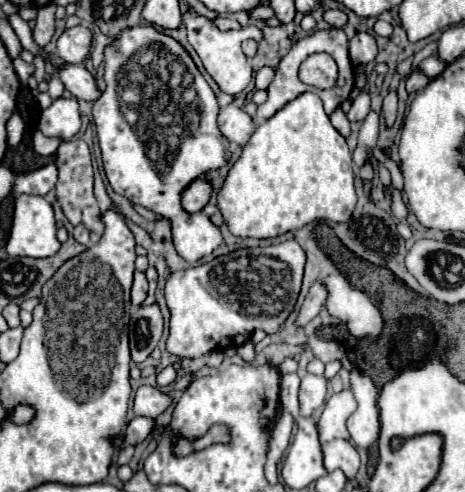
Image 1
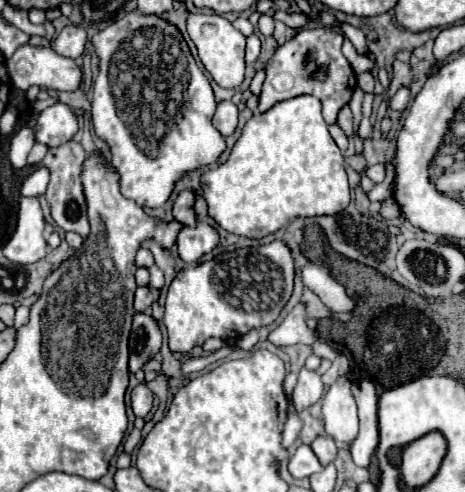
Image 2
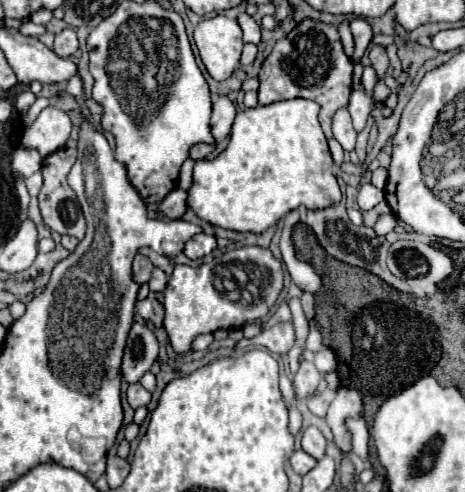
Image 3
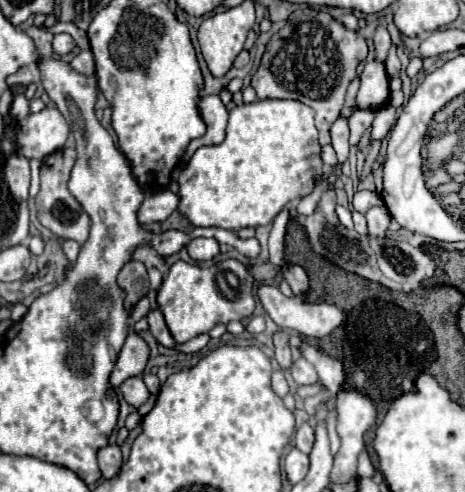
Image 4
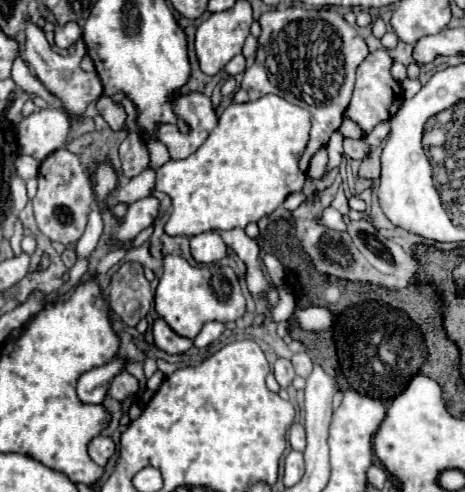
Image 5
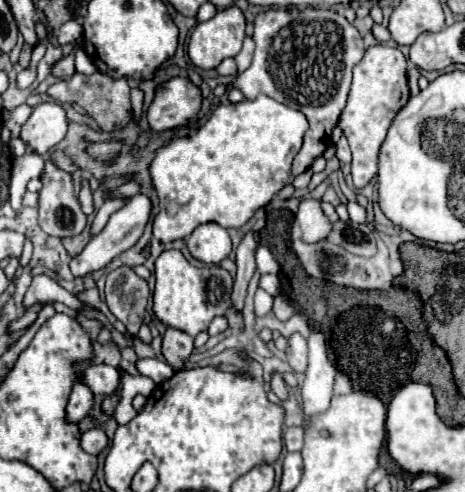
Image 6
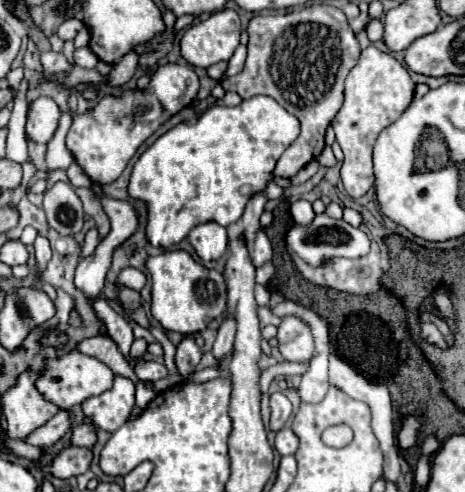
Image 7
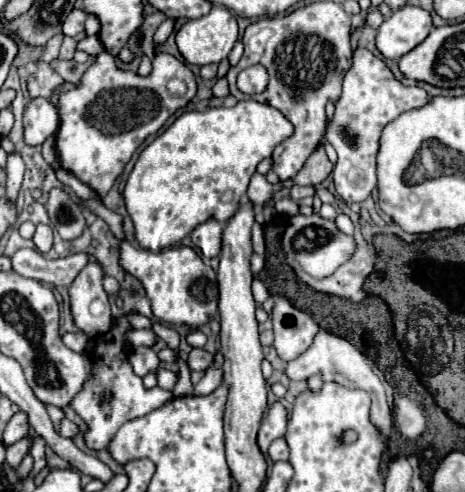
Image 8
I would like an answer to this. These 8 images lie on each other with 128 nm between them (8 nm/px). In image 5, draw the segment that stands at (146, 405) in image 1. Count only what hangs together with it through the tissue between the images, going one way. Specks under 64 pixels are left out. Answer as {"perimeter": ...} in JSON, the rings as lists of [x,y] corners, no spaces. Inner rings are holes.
{"perimeter":[[[122,370],[120,374],[114,376],[114,380],[108,386],[108,396],[116,398],[116,400],[124,400],[126,396],[130,396],[132,392],[138,390],[138,380],[134,376],[130,376],[126,370]]]}

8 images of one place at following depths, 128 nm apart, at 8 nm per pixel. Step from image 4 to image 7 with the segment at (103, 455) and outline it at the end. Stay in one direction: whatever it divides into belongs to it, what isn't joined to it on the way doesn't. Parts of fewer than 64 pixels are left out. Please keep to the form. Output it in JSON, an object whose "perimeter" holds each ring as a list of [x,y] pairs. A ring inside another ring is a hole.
{"perimeter":[[[80,424],[80,426],[74,426],[74,428],[72,428],[70,442],[72,442],[74,446],[90,448],[90,446],[96,442],[96,432],[94,432],[94,426],[92,426],[92,424]]]}

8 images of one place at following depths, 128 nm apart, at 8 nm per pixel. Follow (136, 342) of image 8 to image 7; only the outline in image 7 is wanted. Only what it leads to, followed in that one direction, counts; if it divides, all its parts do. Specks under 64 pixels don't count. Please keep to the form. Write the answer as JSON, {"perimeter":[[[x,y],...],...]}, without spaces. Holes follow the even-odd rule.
{"perimeter":[[[106,300],[94,302],[92,308],[94,308],[96,316],[106,322],[108,336],[118,344],[118,348],[120,348],[120,352],[126,356],[126,360],[130,360],[130,346],[132,346],[132,342],[134,342],[132,326],[122,318],[122,314],[118,314],[114,308],[110,308]]]}

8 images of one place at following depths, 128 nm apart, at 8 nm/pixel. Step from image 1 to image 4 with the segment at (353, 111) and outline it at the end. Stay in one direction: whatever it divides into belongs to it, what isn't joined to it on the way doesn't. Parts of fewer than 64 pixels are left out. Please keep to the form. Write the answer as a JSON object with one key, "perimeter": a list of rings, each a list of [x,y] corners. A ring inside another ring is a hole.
{"perimeter":[[[354,108],[354,114],[348,120],[348,126],[350,126],[350,144],[352,146],[360,142],[362,134],[370,128],[372,120],[374,120],[374,112],[372,110],[358,110],[358,108]]]}

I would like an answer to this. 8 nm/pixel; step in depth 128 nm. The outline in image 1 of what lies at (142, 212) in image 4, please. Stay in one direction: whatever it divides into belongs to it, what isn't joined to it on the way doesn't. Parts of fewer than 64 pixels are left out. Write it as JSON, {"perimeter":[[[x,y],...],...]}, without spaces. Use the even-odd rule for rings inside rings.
{"perimeter":[[[198,178],[198,180],[194,180],[194,182],[184,190],[182,208],[184,208],[188,214],[196,214],[196,212],[200,212],[200,210],[208,204],[210,196],[212,196],[212,186],[210,186],[206,180]]]}

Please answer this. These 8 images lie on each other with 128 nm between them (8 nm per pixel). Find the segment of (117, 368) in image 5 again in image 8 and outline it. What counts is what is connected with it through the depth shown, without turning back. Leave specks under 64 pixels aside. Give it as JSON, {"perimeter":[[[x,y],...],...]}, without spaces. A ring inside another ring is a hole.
{"perimeter":[[[22,438],[20,442],[8,446],[8,448],[6,448],[6,462],[8,462],[8,466],[10,466],[10,468],[16,468],[16,466],[22,462],[22,458],[24,458],[24,454],[28,452],[30,446],[32,446],[32,440],[30,440],[30,438]]]}

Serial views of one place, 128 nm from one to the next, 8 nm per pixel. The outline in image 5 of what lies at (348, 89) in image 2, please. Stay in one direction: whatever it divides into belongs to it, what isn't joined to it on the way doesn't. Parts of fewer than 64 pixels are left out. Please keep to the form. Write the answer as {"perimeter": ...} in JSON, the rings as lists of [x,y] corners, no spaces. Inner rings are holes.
{"perimeter":[[[288,6],[284,10],[268,10],[260,16],[260,36],[258,36],[258,52],[254,64],[244,72],[240,88],[248,92],[250,100],[258,100],[266,94],[276,94],[290,104],[306,108],[312,114],[312,130],[310,142],[300,158],[300,170],[306,172],[310,158],[316,150],[324,148],[342,124],[342,116],[350,104],[352,90],[354,90],[354,72],[360,62],[368,56],[366,42],[358,36],[358,32],[338,14],[328,8],[306,8],[306,6]]]}

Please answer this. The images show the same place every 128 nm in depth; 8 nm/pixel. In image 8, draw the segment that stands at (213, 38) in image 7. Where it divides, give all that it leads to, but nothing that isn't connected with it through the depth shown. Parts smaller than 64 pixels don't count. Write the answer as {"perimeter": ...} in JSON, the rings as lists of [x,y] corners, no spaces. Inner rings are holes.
{"perimeter":[[[214,4],[206,16],[196,18],[196,20],[188,20],[176,32],[176,46],[182,54],[182,58],[188,64],[196,64],[196,66],[204,66],[204,64],[224,60],[230,54],[236,40],[238,40],[236,18],[232,16],[232,12],[226,6],[218,6],[218,4]]]}

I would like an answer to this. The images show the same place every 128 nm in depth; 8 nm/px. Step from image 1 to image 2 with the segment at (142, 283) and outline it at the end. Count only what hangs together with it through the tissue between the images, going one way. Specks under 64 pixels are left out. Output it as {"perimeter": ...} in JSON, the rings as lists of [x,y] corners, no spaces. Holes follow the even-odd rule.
{"perimeter":[[[140,286],[140,288],[136,290],[136,300],[134,300],[136,312],[146,312],[152,302],[154,302],[154,298],[152,298],[152,294],[150,294],[150,288]]]}

